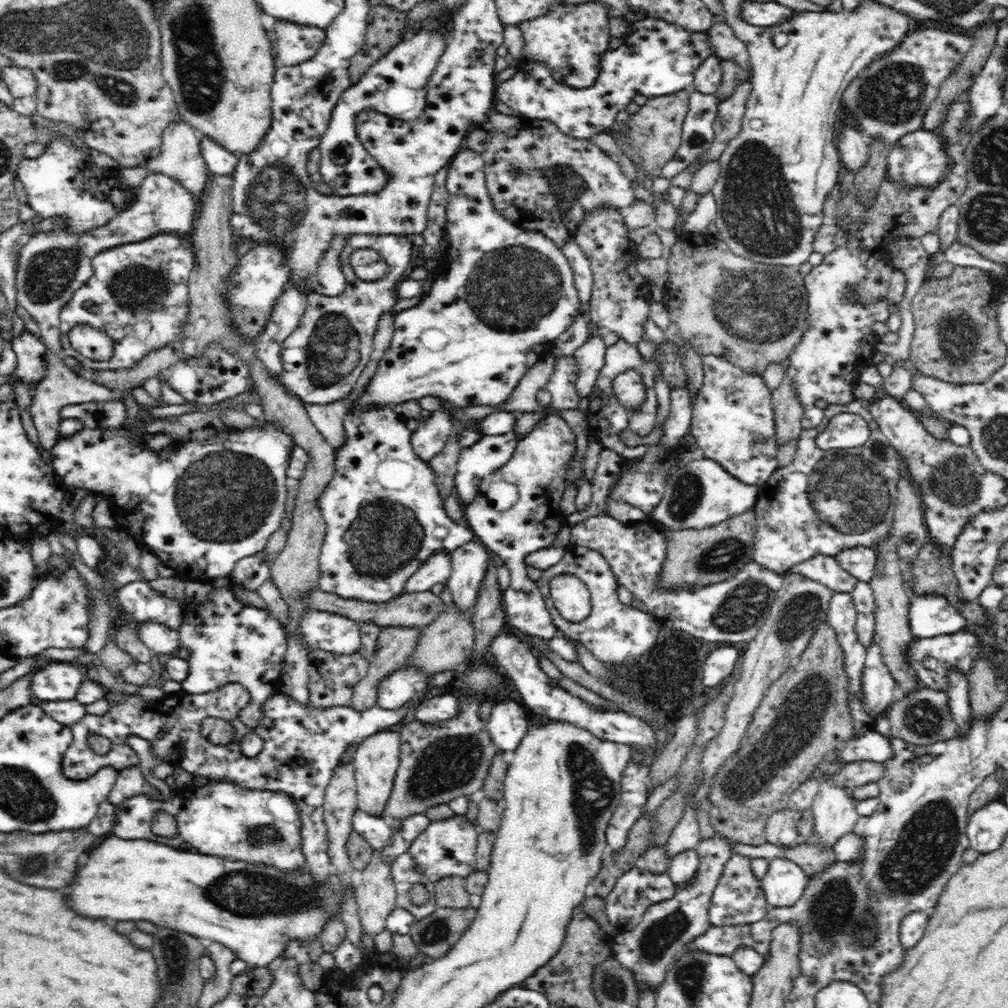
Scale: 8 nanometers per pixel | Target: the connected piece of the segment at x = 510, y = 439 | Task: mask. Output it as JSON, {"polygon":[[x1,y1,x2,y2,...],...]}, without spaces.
{"polygon":[[514,430,501,435,484,435,476,444,462,450,456,464,454,488,458,493,458,500,463,506,475,500,478,484,484,477,495,473,500,466,504,466,512,458,518,439]]}

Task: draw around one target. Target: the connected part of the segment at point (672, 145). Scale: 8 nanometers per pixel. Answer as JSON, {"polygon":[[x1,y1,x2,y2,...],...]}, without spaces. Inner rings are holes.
{"polygon":[[691,88,672,93,666,96,659,96,648,99,647,102,641,106,641,109,633,115,629,116,629,143,632,148,626,145,624,137,618,133,620,130,617,125,609,130,609,133,616,139,620,148,635,161,642,156,642,166,646,170,648,176,661,176,660,170,663,169,664,162,668,158,674,156,674,152,680,146,680,138,682,138,683,122,689,111,689,96]]}

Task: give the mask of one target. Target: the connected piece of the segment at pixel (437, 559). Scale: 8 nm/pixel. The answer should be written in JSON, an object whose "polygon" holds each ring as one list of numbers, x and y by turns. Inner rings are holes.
{"polygon":[[448,551,434,552,407,580,404,591,420,592,429,590,434,584,445,584,451,575,451,564,452,558]]}

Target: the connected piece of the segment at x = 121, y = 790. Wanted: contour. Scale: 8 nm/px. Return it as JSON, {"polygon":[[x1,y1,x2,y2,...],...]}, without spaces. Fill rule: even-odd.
{"polygon":[[137,767,128,768,118,772,118,779,107,801,110,801,113,805,117,805,121,804,124,800,145,793,158,794,154,793,150,780,146,780,143,773]]}

